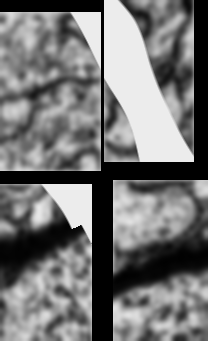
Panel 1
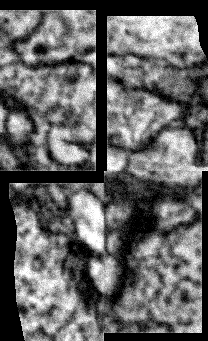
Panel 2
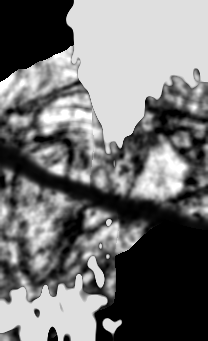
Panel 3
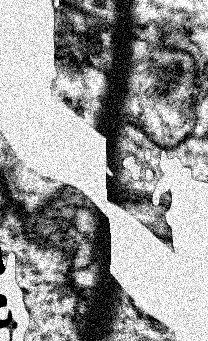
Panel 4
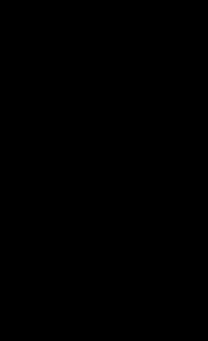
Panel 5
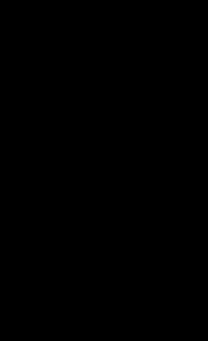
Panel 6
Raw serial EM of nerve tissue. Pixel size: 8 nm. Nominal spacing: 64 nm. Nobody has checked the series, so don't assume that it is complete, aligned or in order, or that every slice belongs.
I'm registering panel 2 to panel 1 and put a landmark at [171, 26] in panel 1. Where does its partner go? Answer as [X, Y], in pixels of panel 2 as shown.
[0, 72]

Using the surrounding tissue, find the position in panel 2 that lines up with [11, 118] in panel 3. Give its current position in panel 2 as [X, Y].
[195, 109]

